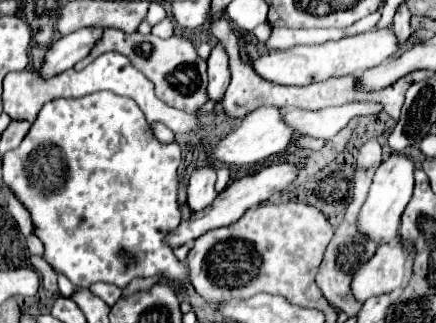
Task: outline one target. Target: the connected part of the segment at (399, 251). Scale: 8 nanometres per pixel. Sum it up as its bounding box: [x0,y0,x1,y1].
[351,243,409,303]

